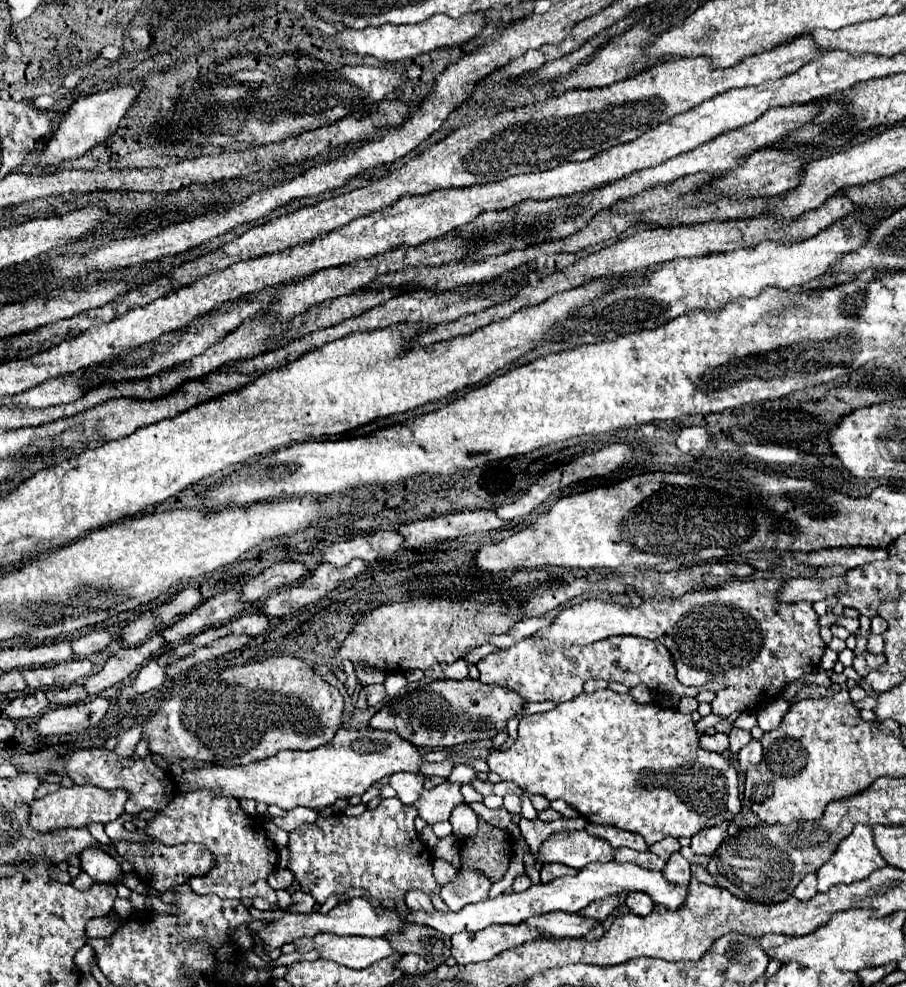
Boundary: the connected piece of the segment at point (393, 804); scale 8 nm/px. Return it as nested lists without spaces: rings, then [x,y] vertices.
[[[386,798],[378,808],[366,810],[360,816],[344,816],[332,814],[328,818],[318,818],[314,824],[302,824],[294,832],[290,832],[290,862],[288,870],[300,882],[302,890],[312,894],[320,904],[334,892],[346,892],[348,888],[364,888],[372,894],[374,900],[394,900],[396,896],[404,898],[406,890],[418,888],[426,894],[440,892],[440,884],[432,876],[432,850],[418,838],[414,828],[414,818],[418,810],[414,806],[402,804],[398,798]]]

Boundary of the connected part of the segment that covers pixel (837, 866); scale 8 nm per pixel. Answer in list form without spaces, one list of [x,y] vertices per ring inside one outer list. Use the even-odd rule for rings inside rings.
[[[856,824],[852,834],[838,844],[836,854],[818,870],[818,892],[826,892],[836,884],[864,880],[882,866],[886,866],[886,860],[874,844],[872,826]]]

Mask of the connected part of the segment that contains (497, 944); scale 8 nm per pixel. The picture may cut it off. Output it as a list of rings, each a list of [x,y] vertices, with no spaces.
[[[526,924],[488,926],[488,930],[480,930],[476,934],[454,934],[452,956],[458,964],[476,964],[492,960],[496,954],[534,938],[536,928],[530,928]]]

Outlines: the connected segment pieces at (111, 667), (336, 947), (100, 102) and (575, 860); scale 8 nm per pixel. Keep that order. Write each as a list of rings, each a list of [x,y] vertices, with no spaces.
[[[154,634],[150,638],[146,638],[142,644],[132,646],[132,648],[122,648],[118,650],[114,656],[110,656],[104,664],[104,668],[90,676],[84,682],[84,688],[90,696],[100,694],[104,688],[110,688],[122,680],[126,680],[134,670],[138,670],[160,646],[164,644],[164,640],[160,638],[160,634]]]
[[[316,934],[314,936],[316,942],[316,950],[322,952],[322,958],[326,960],[334,960],[342,966],[354,968],[354,970],[362,970],[368,968],[370,964],[396,954],[396,950],[390,946],[390,942],[386,938],[364,938],[364,936],[336,936],[336,934]]]
[[[142,84],[116,86],[116,88],[110,88],[110,90],[104,90],[104,92],[96,92],[96,94],[90,94],[86,98],[80,98],[78,102],[74,102],[70,106],[70,110],[62,116],[64,120],[60,122],[58,130],[48,140],[48,144],[44,148],[44,154],[38,158],[40,166],[58,164],[62,160],[74,160],[80,154],[84,154],[90,148],[94,148],[96,144],[102,144],[110,134],[114,134],[114,130],[118,128],[118,122],[126,116],[128,108],[134,104],[134,100],[138,98],[140,90],[142,90]]]
[[[562,830],[546,838],[538,850],[540,862],[560,862],[564,866],[582,870],[590,862],[608,862],[612,860],[614,848],[586,830]]]

